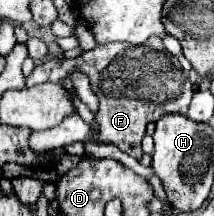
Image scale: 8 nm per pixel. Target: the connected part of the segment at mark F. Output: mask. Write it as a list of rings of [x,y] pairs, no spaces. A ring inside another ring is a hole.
[[[161,39],[155,41],[155,47],[147,45],[131,45],[131,43],[109,43],[85,51],[73,59],[49,59],[45,63],[35,65],[29,77],[25,77],[27,87],[35,87],[45,81],[63,83],[73,71],[83,71],[93,81],[93,89],[99,99],[105,99],[105,105],[99,107],[95,115],[99,123],[99,141],[113,143],[123,153],[141,159],[141,141],[145,135],[145,127],[151,121],[157,121],[165,113],[187,113],[193,95],[193,83],[185,77],[179,59],[161,45]],[[107,69],[107,83],[103,83],[103,73]]]

